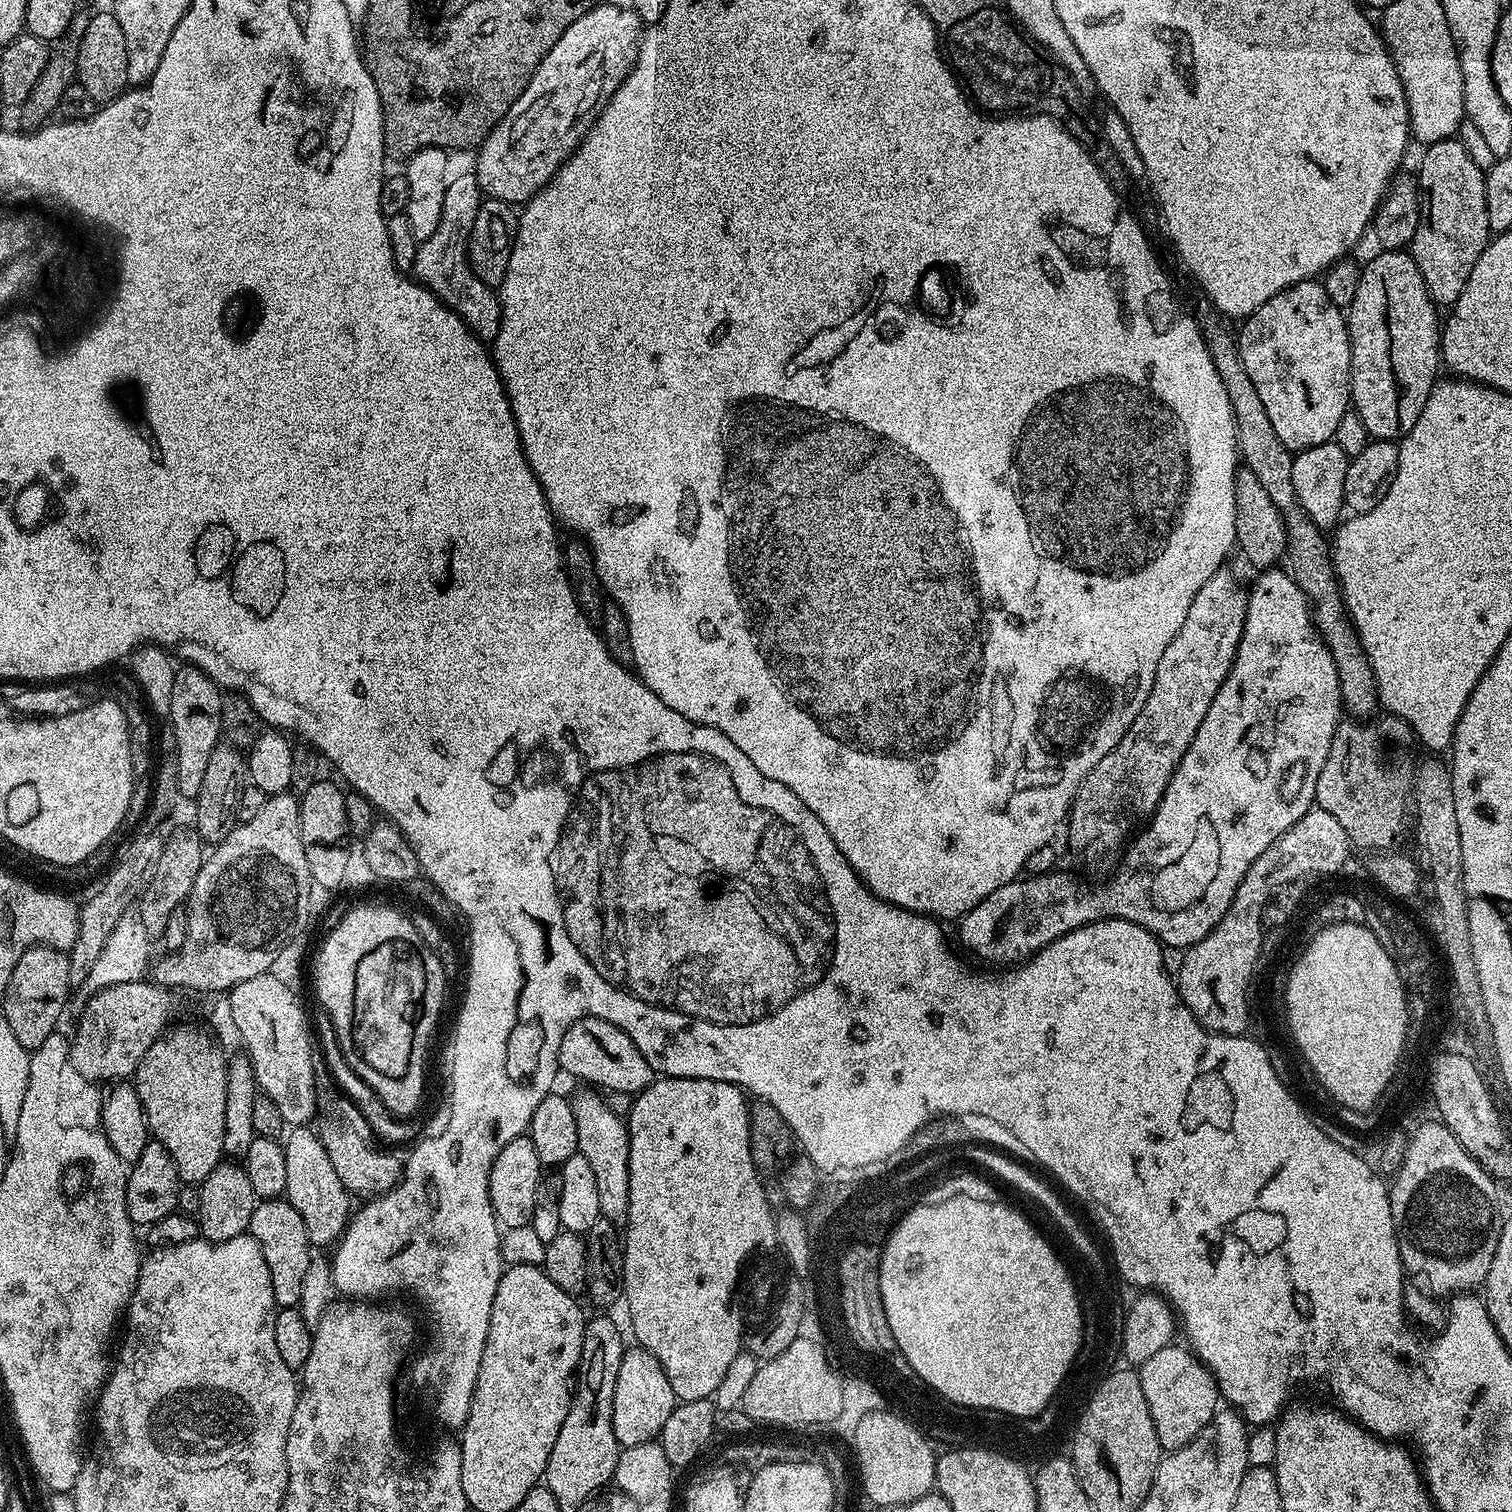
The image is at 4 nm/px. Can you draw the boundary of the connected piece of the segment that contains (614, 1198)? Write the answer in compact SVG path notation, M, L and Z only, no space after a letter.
M584 1092L574 1100L574 1122L578 1126L578 1152L590 1162L598 1182L598 1206L605 1221L623 1221L628 1215L630 1194L630 1137L623 1115L619 1116L596 1092Z

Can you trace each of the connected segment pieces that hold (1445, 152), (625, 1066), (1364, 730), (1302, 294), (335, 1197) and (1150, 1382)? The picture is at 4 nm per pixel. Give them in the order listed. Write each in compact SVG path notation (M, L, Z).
M1453 138L1450 140L1439 140L1436 144L1427 145L1426 152L1428 157L1420 164L1420 176L1418 175L1418 191L1420 194L1420 227L1416 230L1416 239L1414 241L1414 248L1420 251L1418 255L1418 263L1420 265L1420 273L1422 278L1428 276L1428 281L1424 284L1432 284L1432 291L1429 292L1431 296L1436 292L1435 296L1440 296L1440 306L1452 306L1455 304L1457 298L1463 292L1463 288L1467 284L1467 280L1470 278L1471 272L1474 270L1474 266L1478 262L1481 252L1484 251L1486 245L1490 240L1490 229L1488 226L1488 219L1486 218L1486 190L1484 189L1484 178L1486 175L1485 169L1479 168L1474 161L1468 157L1468 152L1459 144L1459 139Z
M584 1016L569 1026L559 1050L559 1067L578 1078L602 1082L620 1092L639 1094L656 1078L656 1071L628 1032L603 1016Z
M1384 714L1384 717L1376 720L1377 718L1368 720L1344 720L1341 721L1339 727L1335 730L1334 742L1331 743L1331 754L1329 754L1327 760L1323 764L1322 770L1319 772L1319 778L1317 780L1317 786L1315 788L1315 803L1317 807L1322 808L1324 811L1332 814L1336 820L1338 820L1340 826L1342 826L1349 834L1351 843L1358 849L1364 848L1366 850L1374 848L1373 851L1381 851L1391 849L1391 846L1402 834L1406 828L1408 822L1406 818L1406 806L1410 804L1412 791L1414 788L1414 776L1413 767L1408 762L1407 756L1400 751L1404 746L1414 742L1414 733L1411 727L1399 716L1393 716L1391 714Z
M1313 278L1303 280L1295 284L1293 288L1287 288L1280 292L1280 300L1275 300L1271 296L1265 304L1262 305L1264 316L1257 316L1254 312L1251 316L1243 321L1244 329L1238 332L1238 347L1240 349L1240 361L1246 370L1246 374L1252 383L1251 391L1256 392L1256 396L1260 399L1259 407L1270 418L1271 425L1274 426L1275 433L1291 450L1303 450L1313 448L1319 444L1329 443L1335 437L1338 430L1338 422L1342 422L1342 414L1349 411L1350 408L1350 385L1353 383L1353 349L1352 337L1348 330L1348 322L1345 313L1330 298L1330 294L1326 294L1323 283L1319 279Z
M300 1126L289 1131L284 1144L286 1154L286 1190L284 1196L288 1203L302 1214L302 1222L306 1226L308 1242L313 1246L319 1244L335 1245L349 1224L350 1209L348 1199L350 1193L345 1188L342 1178L334 1171L334 1162L330 1162L330 1154L326 1154L326 1146L319 1135L308 1126Z
M1169 1346L1158 1350L1144 1364L1139 1365L1142 1393L1157 1428L1158 1442L1165 1453L1177 1452L1196 1439L1218 1411L1218 1389L1212 1371L1195 1352L1187 1347Z

